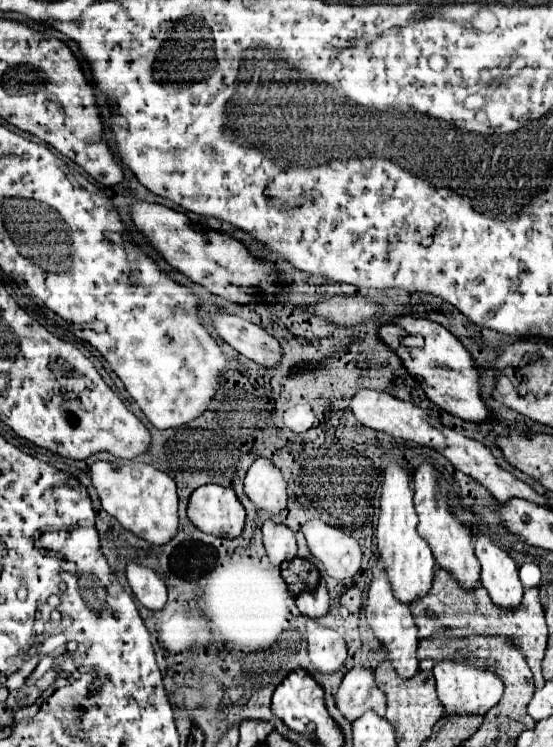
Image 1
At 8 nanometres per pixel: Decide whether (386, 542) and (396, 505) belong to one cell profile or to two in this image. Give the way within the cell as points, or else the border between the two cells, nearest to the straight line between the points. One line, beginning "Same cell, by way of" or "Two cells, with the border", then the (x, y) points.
Same cell, by way of (393, 536)

